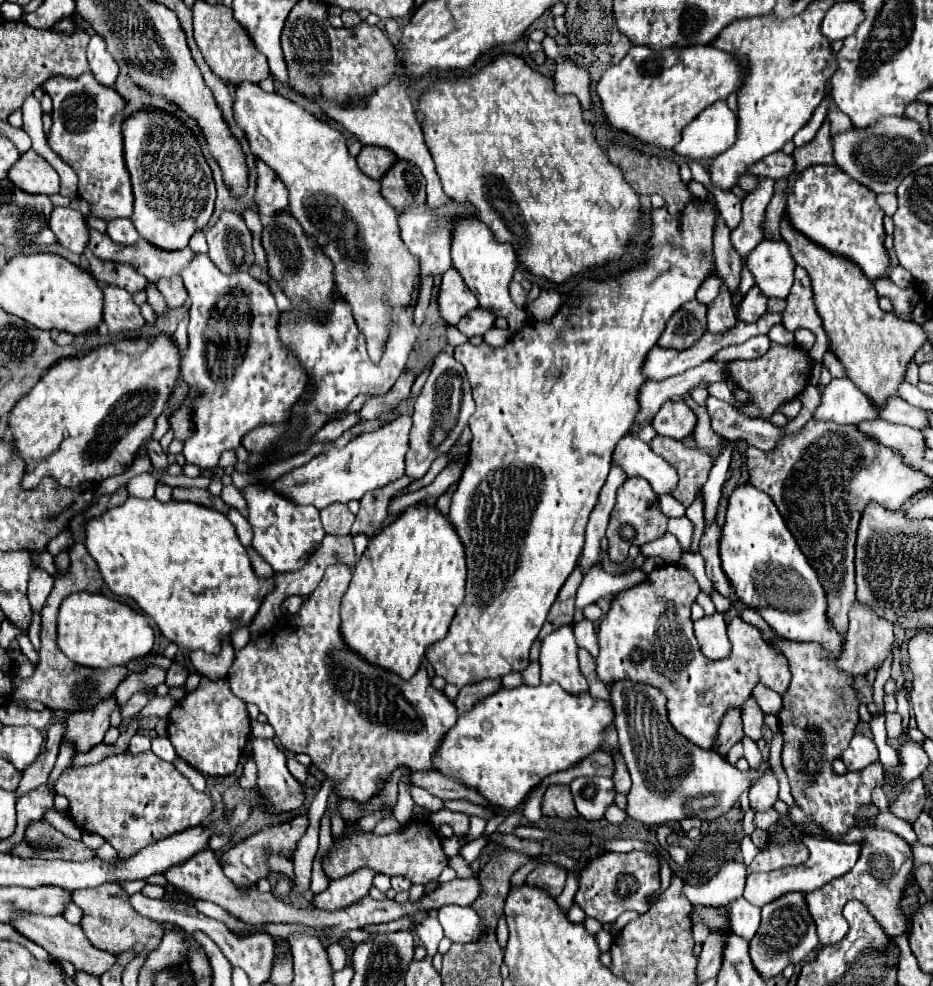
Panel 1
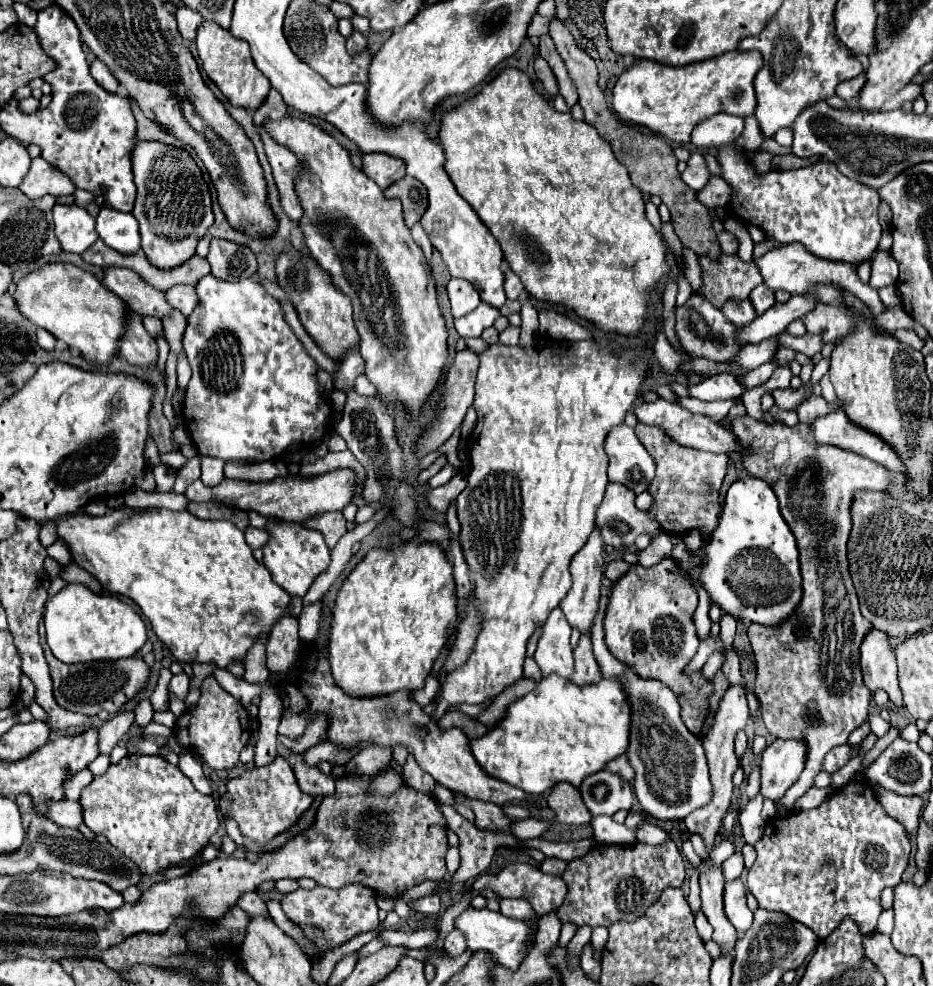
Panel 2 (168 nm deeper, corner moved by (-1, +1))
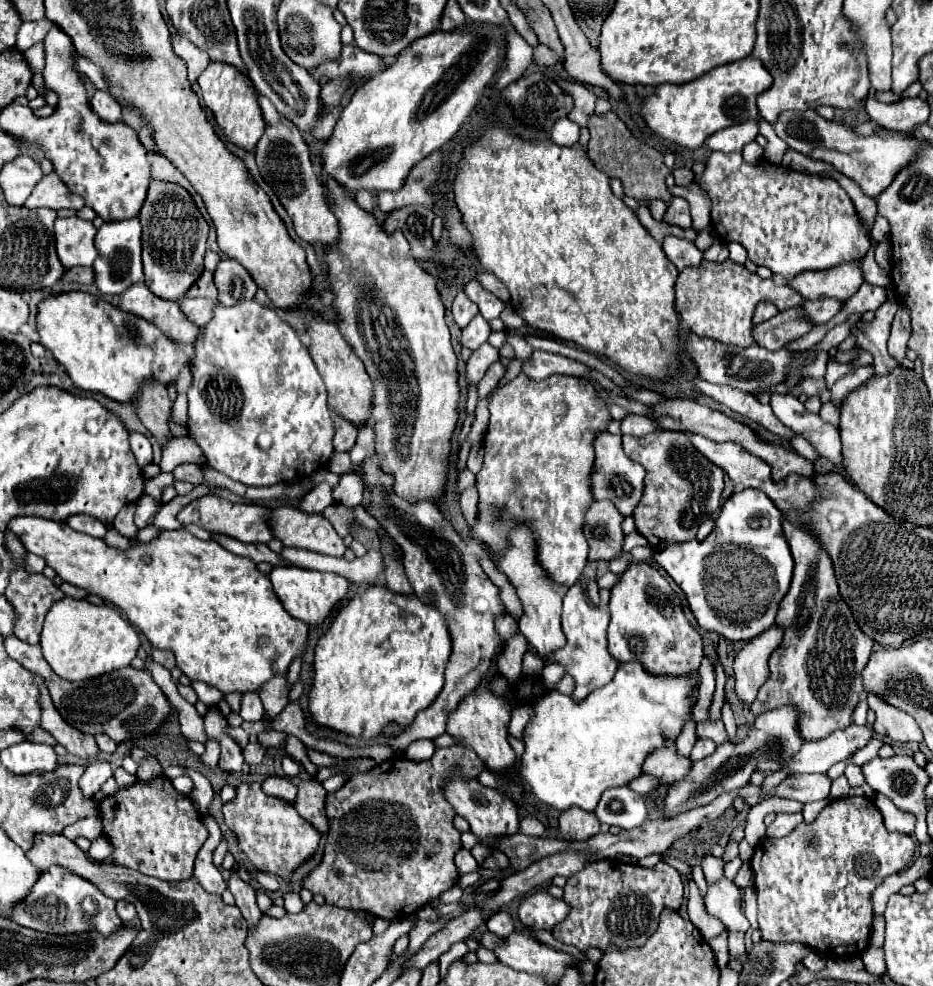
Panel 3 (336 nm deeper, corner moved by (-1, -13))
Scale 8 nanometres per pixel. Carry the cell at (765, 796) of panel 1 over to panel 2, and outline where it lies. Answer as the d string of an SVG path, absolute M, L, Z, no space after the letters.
M775 739L763 751L761 761L761 793L777 801L785 791L799 779L801 769L805 769L807 747L805 741L797 739Z

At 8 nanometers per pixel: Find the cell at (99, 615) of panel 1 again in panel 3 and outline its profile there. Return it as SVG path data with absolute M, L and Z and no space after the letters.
M63 597L53 603L47 613L39 645L43 649L43 657L61 679L81 681L129 667L141 641L133 625L115 607L91 605L85 599Z

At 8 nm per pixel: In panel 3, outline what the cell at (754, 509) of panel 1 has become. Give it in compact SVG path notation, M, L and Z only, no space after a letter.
M743 489L733 493L721 507L713 533L705 541L685 541L657 551L653 559L669 573L669 577L685 593L701 629L715 631L729 641L749 641L775 623L781 599L789 591L793 579L793 557L781 529L781 511L759 489Z

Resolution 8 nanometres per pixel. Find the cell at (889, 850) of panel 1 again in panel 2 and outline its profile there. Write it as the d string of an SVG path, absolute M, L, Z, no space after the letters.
M853 779L841 789L833 791L819 807L809 811L793 811L785 817L771 817L765 823L763 837L755 843L757 861L749 869L747 889L757 899L761 909L779 911L809 925L809 929L825 939L835 931L845 917L853 919L863 935L873 933L877 919L881 915L881 891L901 883L901 875L907 867L911 853L911 843L905 827L899 821L893 821L875 799L873 787L867 781Z

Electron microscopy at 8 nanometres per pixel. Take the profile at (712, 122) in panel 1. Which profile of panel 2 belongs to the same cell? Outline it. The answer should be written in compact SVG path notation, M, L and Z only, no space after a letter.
M717 113L717 117L709 117L709 121L701 123L691 137L695 147L719 147L735 141L745 127L745 119L729 113Z

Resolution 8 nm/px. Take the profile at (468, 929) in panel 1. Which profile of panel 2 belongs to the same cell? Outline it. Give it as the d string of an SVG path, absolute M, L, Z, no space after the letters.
M469 907L455 919L455 927L465 935L467 947L471 951L485 949L485 951L493 953L497 957L497 961L501 961L501 965L505 965L509 969L517 969L517 965L527 957L525 943L531 939L529 937L531 929L521 919L503 917L501 913L495 913L495 911L489 911L489 909L471 909Z

